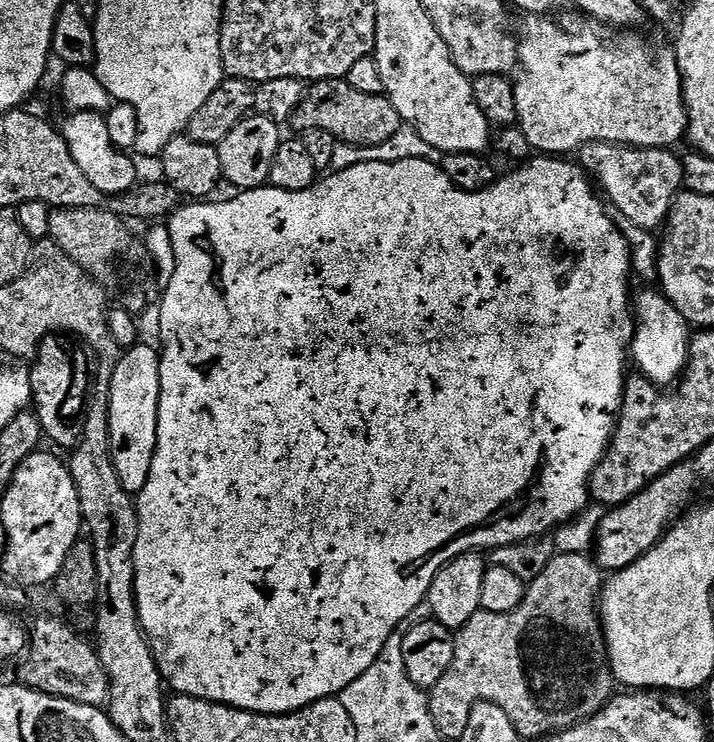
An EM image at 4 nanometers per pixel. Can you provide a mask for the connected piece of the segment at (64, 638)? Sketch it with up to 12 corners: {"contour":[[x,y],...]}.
{"contour":[[56,616],[26,644],[19,679],[42,694],[104,708],[95,647]]}

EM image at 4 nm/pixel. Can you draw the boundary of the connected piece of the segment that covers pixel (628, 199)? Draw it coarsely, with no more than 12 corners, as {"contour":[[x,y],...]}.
{"contour":[[586,144],[578,160],[634,227],[663,229],[684,188],[667,148]]}

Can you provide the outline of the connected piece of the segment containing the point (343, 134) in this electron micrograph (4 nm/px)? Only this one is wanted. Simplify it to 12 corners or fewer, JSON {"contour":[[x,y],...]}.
{"contour":[[317,80],[291,127],[382,146],[402,130],[387,95]]}

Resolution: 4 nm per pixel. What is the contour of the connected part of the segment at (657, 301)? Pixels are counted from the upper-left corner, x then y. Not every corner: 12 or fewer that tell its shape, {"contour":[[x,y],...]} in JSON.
{"contour":[[663,291],[634,296],[631,359],[672,386],[694,335]]}

